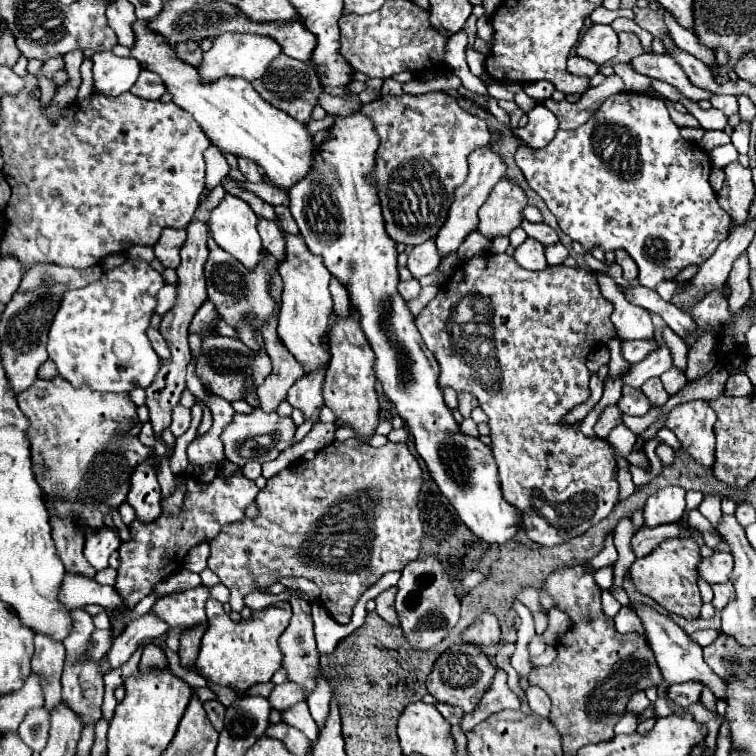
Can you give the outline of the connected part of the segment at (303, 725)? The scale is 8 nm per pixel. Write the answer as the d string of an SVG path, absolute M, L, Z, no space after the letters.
M307 702L295 704L291 710L281 712L281 716L283 716L283 722L287 722L289 726L295 726L297 730L301 730L311 742L319 740L319 726L311 718L309 708L307 708Z

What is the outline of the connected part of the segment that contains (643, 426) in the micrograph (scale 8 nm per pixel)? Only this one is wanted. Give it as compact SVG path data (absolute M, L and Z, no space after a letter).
M651 408L645 416L641 418L635 418L635 416L623 416L623 424L637 436L641 436L653 422L657 422L657 418L661 416L661 408Z

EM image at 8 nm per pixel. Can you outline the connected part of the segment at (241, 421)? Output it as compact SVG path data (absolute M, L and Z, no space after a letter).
M257 408L253 414L235 414L233 422L221 434L225 446L225 458L237 466L245 466L251 460L265 464L269 460L275 460L279 452L291 446L295 430L297 430L295 422L289 416L279 416L277 412L267 414Z

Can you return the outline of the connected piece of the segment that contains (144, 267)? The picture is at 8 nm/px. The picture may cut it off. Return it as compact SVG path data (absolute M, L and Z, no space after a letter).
M127 260L125 264L107 270L97 282L87 284L79 290L69 290L63 294L63 302L55 314L55 322L49 330L47 352L57 364L59 374L77 386L89 386L101 392L131 392L135 388L147 388L155 380L161 362L151 346L147 330L151 328L151 318L157 310L157 294L165 286L161 272L151 268L145 260Z

